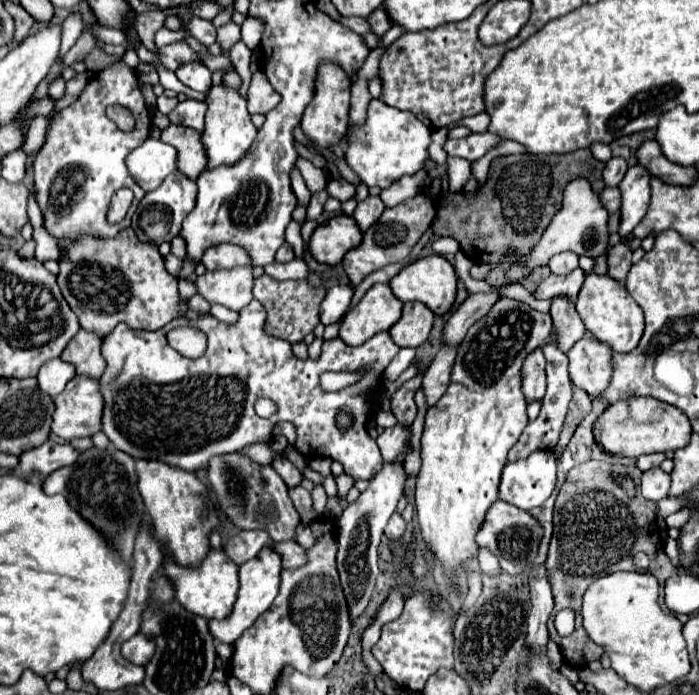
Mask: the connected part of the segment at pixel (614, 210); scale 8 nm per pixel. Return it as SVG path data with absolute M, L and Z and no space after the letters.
M605 188L601 192L601 204L609 212L607 228L609 228L609 234L613 234L613 230L617 232L617 226L619 226L619 188Z

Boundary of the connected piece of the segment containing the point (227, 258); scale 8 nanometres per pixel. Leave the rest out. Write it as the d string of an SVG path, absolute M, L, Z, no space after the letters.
M217 244L203 254L201 264L207 270L217 268L237 268L237 266L253 266L249 252L239 244Z

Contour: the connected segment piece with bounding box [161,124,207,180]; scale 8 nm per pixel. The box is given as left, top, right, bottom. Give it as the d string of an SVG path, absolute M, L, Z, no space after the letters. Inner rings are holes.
M169 124L161 132L161 140L171 144L177 150L177 170L191 180L197 180L197 176L207 166L199 138L201 138L199 132L187 126L177 126L177 124Z

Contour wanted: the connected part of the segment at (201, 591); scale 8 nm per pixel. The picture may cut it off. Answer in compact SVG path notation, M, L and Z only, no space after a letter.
M211 550L207 554L207 558L203 560L203 564L195 570L189 570L189 568L181 568L181 566L175 566L173 560L167 558L165 562L165 574L171 578L173 586L175 586L175 600L191 614L195 616L203 616L207 620L225 620L231 610L233 610L233 604L237 600L237 590L239 590L239 576L237 576L237 566L227 560L225 552L221 550Z

